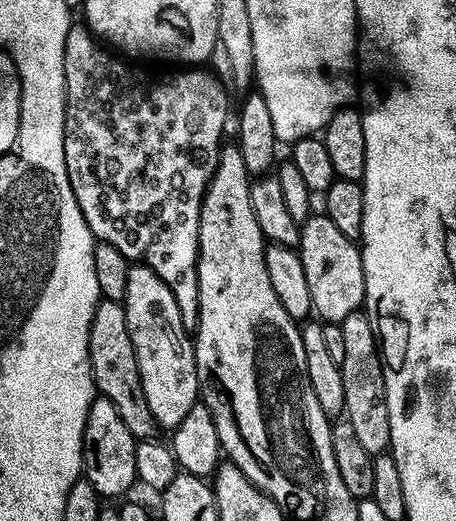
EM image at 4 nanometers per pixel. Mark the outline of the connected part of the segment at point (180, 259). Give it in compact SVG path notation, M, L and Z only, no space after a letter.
M73 23L66 34L64 47L64 73L66 74L66 98L64 99L64 153L66 154L66 170L70 190L74 190L74 198L78 202L78 210L82 210L82 218L86 218L86 226L90 226L93 237L97 241L114 246L129 262L142 262L166 286L170 286L170 294L174 294L174 302L178 302L178 314L182 314L182 322L190 330L195 329L198 318L198 274L196 259L198 258L198 226L200 211L208 183L212 180L214 170L218 166L222 141L225 139L224 127L228 124L228 92L220 85L220 80L212 72L203 72L200 66L192 66L187 70L172 70L169 76L160 76L151 80L144 72L135 72L128 64L123 64L116 56L107 52L101 41L83 23Z

